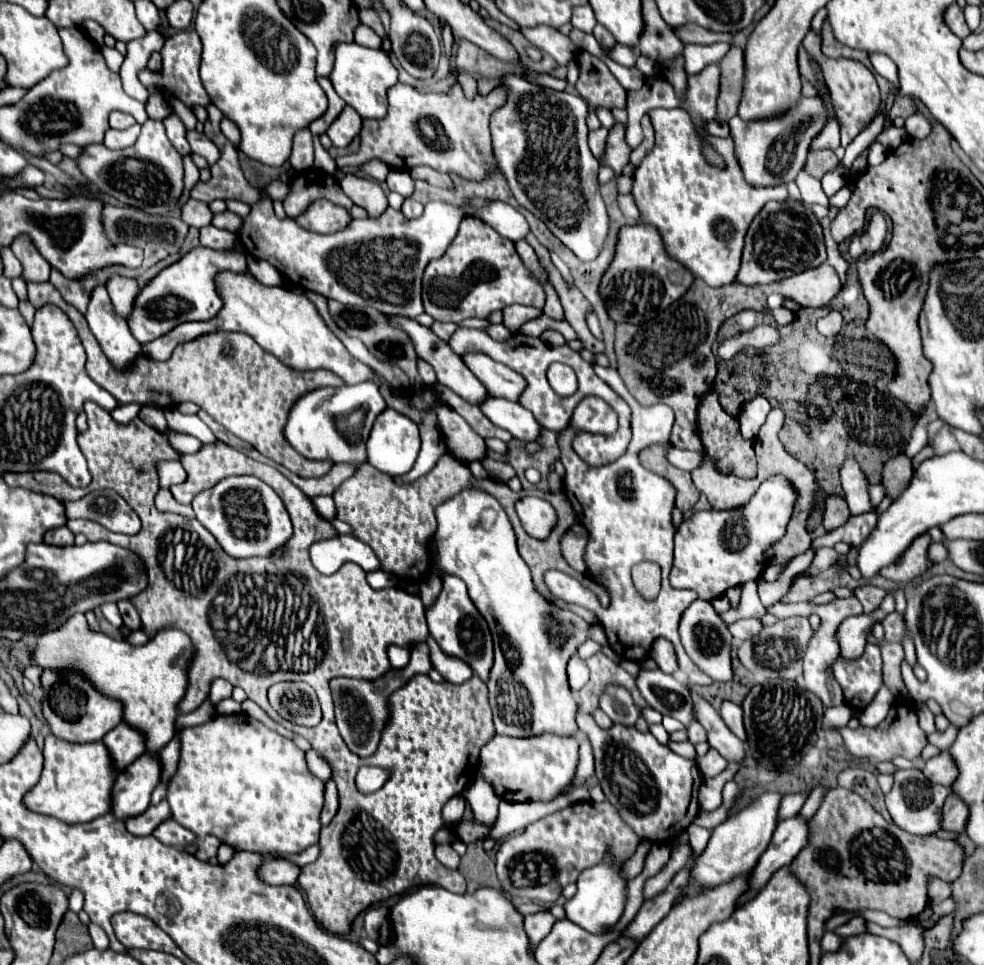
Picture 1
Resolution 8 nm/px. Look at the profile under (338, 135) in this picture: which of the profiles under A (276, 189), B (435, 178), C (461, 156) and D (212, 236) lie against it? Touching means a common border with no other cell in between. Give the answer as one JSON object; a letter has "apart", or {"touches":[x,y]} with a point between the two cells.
{"A":"apart","B":"apart","C":{"touches":[361,127]},"D":"apart"}

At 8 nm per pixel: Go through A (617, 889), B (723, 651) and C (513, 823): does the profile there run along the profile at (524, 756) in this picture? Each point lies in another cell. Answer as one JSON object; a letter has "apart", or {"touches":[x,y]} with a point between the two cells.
{"A":"apart","B":"apart","C":{"touches":[528,800]}}

